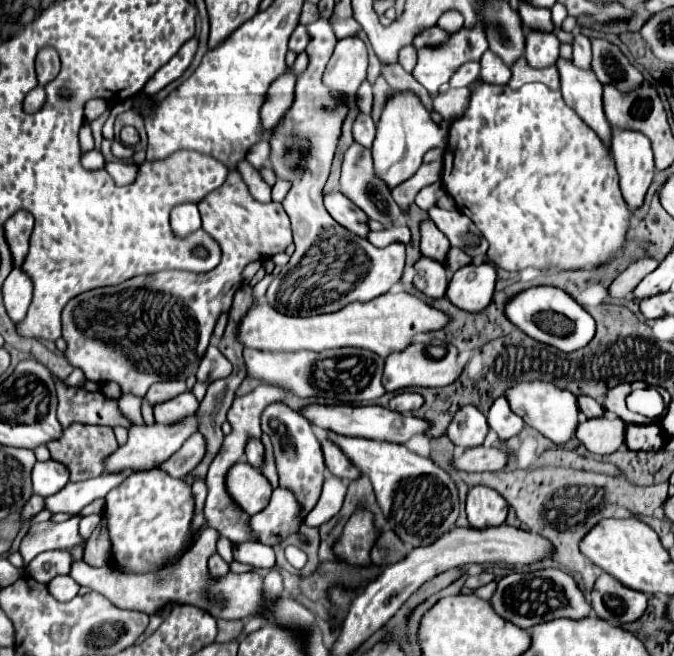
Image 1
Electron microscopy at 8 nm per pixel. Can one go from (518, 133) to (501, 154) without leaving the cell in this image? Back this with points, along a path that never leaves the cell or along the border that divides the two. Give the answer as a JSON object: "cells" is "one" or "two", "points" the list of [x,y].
{"cells":"one","points":[[512,143]]}

